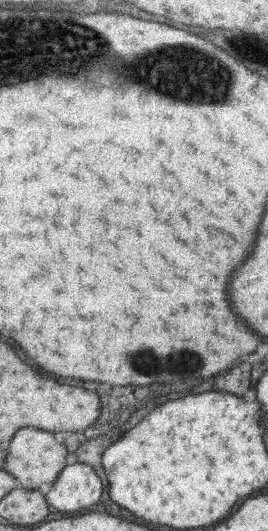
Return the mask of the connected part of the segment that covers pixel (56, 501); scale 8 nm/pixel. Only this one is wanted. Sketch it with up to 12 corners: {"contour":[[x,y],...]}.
{"contour":[[68,465],[46,495],[59,511],[99,503],[103,479]]}

